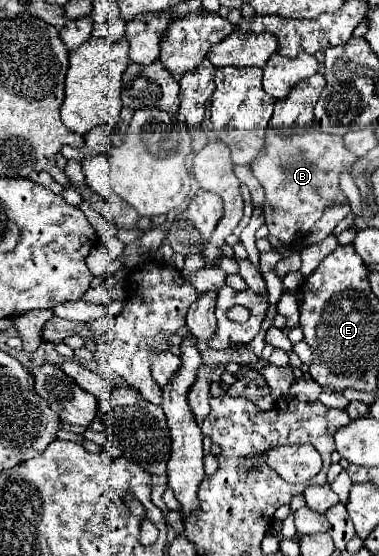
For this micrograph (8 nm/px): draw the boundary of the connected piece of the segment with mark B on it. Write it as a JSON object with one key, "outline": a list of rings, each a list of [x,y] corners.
{"outline":[[[315,73],[307,83],[299,83],[287,99],[275,101],[275,113],[269,123],[265,147],[249,165],[251,173],[265,189],[263,217],[269,227],[269,235],[277,237],[285,245],[303,241],[327,207],[347,203],[347,197],[339,187],[339,175],[349,173],[357,161],[357,157],[343,147],[343,137],[309,131],[313,125],[313,107],[319,101],[323,83],[323,75]]]}

